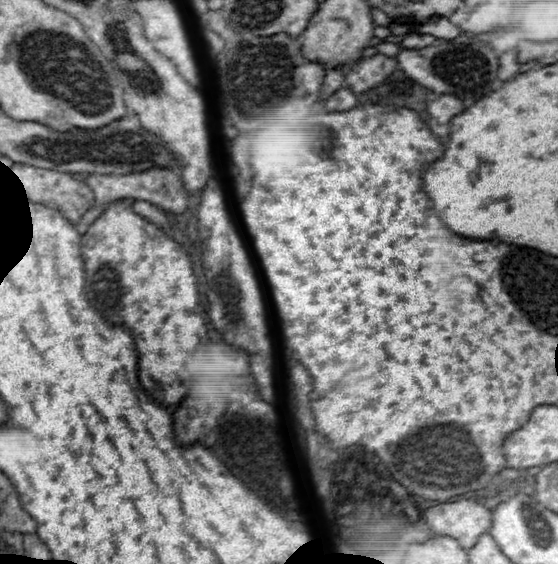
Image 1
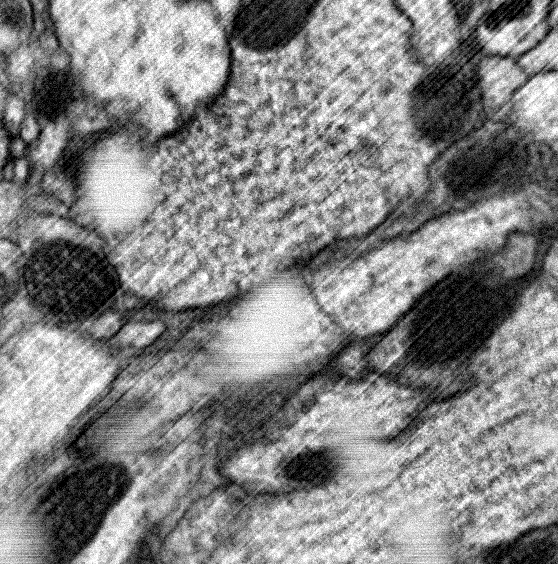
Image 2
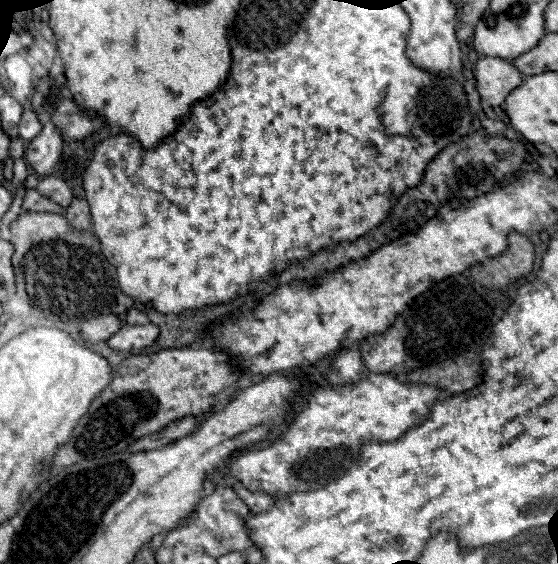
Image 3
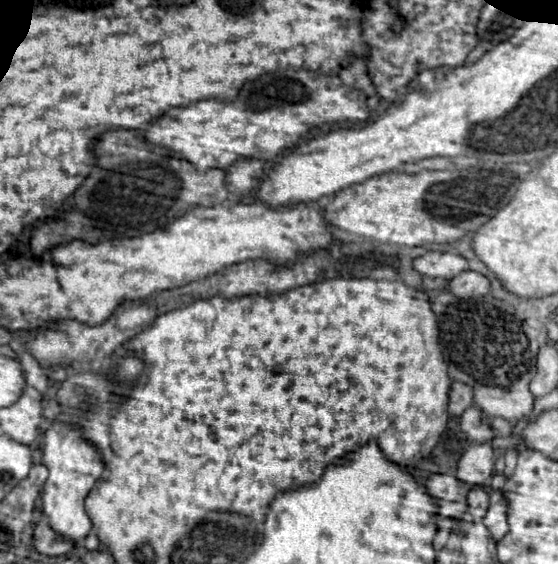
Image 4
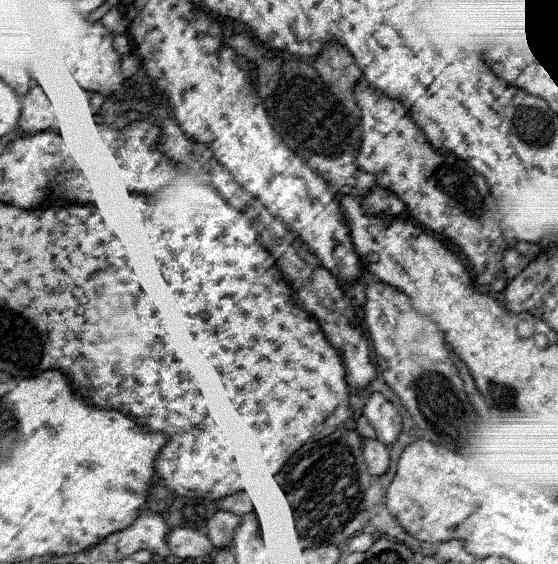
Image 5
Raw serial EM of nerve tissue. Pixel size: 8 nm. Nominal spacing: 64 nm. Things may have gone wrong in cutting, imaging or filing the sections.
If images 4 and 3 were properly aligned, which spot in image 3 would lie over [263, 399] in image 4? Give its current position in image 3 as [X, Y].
[264, 165]

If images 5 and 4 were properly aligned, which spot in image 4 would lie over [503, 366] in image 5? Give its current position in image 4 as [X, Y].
[446, 123]

